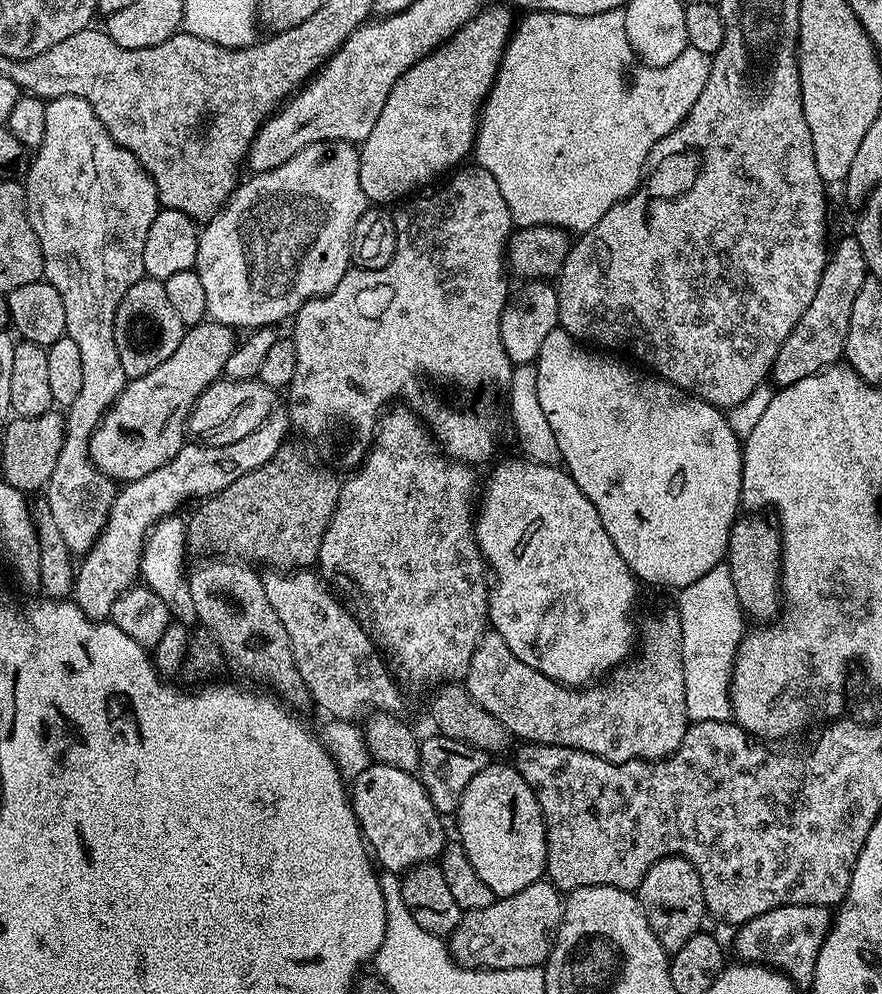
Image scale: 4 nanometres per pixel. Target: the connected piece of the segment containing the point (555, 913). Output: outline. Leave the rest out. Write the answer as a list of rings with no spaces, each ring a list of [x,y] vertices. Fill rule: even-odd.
[[[547,879],[536,880],[526,890],[518,890],[513,896],[502,896],[490,906],[473,912],[465,911],[460,925],[450,937],[450,951],[457,964],[464,968],[489,968],[490,970],[514,970],[515,968],[539,968],[547,961],[552,950],[556,929],[560,926],[562,911],[561,893]]]

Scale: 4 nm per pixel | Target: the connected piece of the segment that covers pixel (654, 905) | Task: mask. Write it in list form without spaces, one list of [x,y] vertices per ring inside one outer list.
[[[667,856],[658,861],[642,878],[639,888],[634,893],[648,919],[654,938],[671,954],[682,950],[694,934],[701,931],[703,920],[706,920],[704,907],[704,891],[702,878],[698,878],[698,870],[686,858]]]

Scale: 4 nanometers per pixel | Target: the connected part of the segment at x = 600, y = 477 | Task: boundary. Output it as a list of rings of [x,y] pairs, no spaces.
[[[557,326],[550,330],[546,342],[542,342],[542,350],[538,354],[535,365],[538,370],[538,402],[542,406],[542,414],[546,414],[546,422],[550,422],[550,430],[554,432],[554,439],[558,442],[560,459],[563,467],[578,482],[582,494],[594,502],[598,510],[598,518],[602,518],[602,526],[606,534],[610,534],[610,542],[622,554],[626,566],[632,571],[637,581],[648,584],[657,584],[660,588],[679,590],[690,586],[702,578],[702,574],[709,572],[715,564],[721,563],[728,555],[728,539],[730,530],[738,519],[741,511],[740,491],[742,490],[742,451],[741,437],[732,429],[729,417],[713,404],[690,396],[681,388],[675,388],[667,380],[661,380],[655,374],[643,376],[631,363],[623,364],[623,359],[609,354],[604,350],[593,350],[581,341],[574,339],[570,333]]]

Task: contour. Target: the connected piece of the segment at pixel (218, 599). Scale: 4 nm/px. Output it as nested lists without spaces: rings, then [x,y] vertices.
[[[232,558],[205,560],[208,560],[205,564],[187,573],[187,580],[199,623],[218,642],[225,661],[245,672],[250,679],[257,680],[252,682],[271,690],[293,709],[309,707],[306,682],[302,682],[302,674],[298,674],[298,666],[294,666],[290,638],[286,638],[286,629],[282,627],[278,614],[274,614],[270,598],[266,598],[266,590],[260,581],[261,573],[252,569],[255,567]]]

